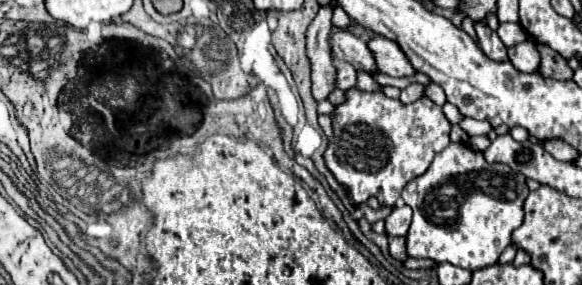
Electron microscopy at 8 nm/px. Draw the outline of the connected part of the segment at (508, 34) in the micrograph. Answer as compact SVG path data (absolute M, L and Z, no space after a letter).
M505 22L499 24L497 36L501 38L501 42L503 42L505 46L515 46L515 44L519 44L521 40L527 38L525 30L523 30L519 24L505 24Z

